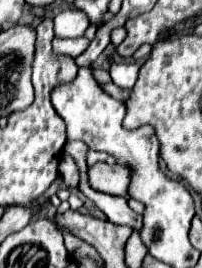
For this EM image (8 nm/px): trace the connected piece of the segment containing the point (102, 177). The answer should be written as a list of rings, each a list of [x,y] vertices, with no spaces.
[[[97,162],[93,166],[87,166],[87,176],[89,176],[89,186],[93,186],[93,190],[101,190],[103,194],[113,194],[113,196],[127,196],[129,174],[125,168]]]

